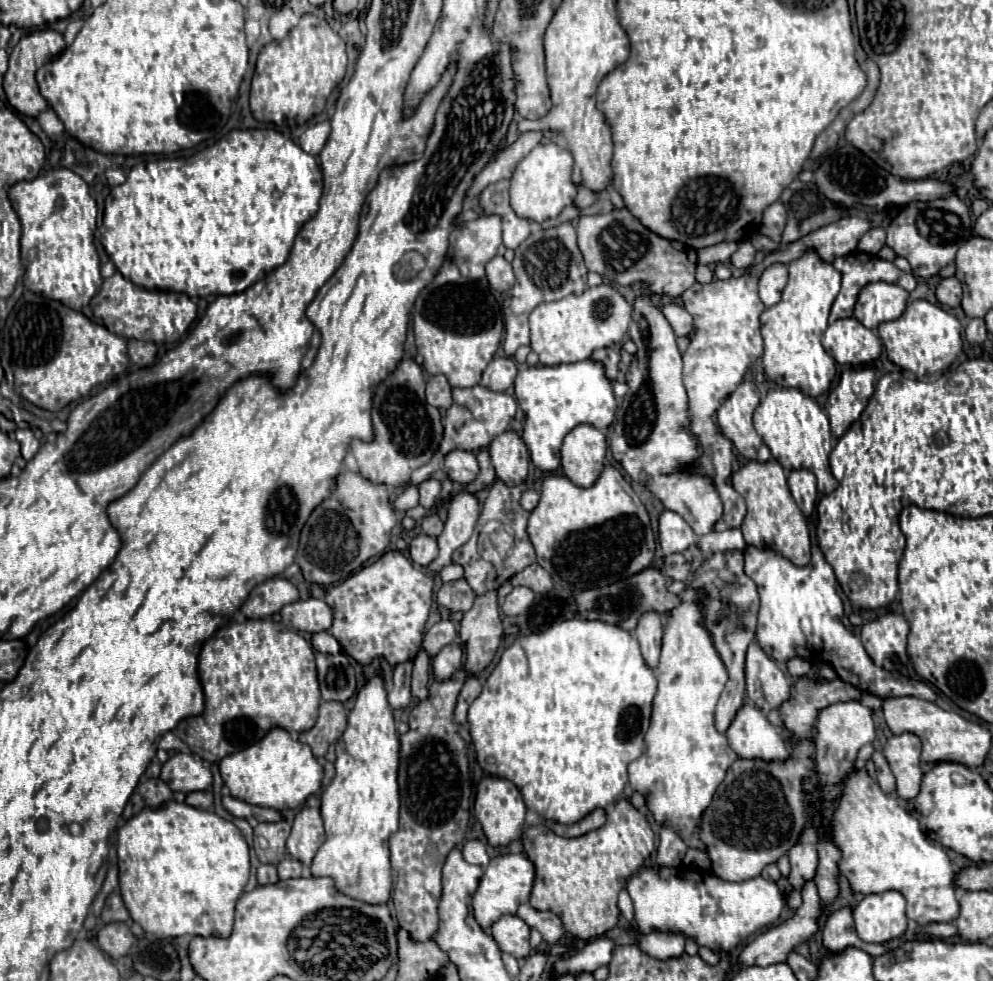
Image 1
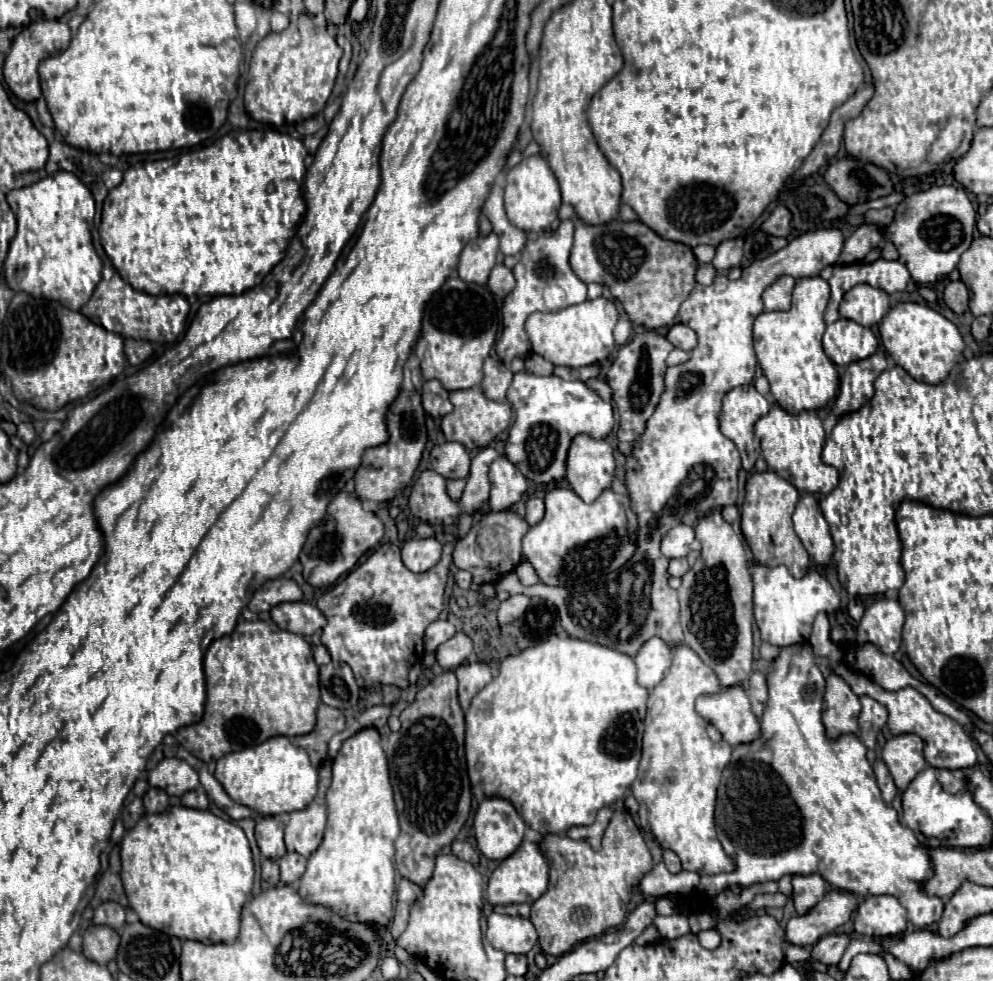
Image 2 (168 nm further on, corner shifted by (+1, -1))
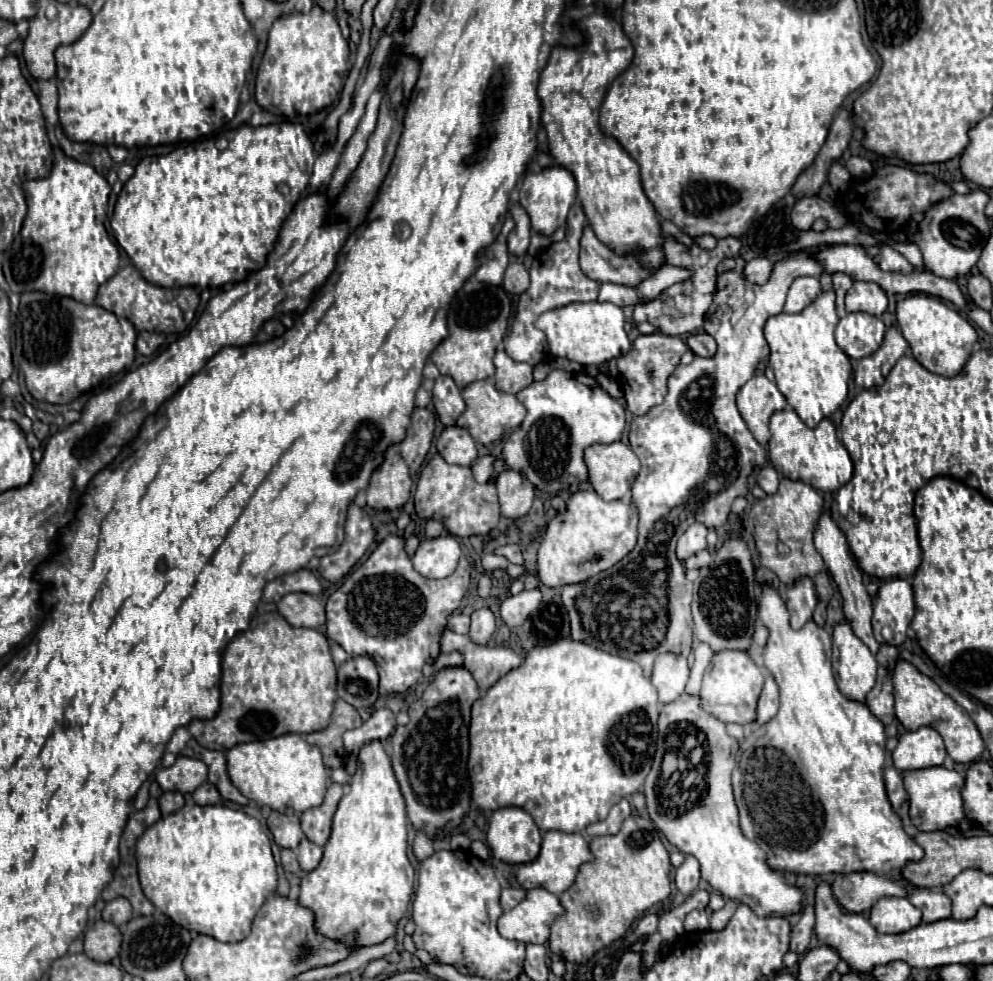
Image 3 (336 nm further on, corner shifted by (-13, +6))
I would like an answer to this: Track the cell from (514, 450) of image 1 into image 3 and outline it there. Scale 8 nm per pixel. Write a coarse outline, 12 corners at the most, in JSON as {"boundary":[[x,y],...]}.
{"boundary":[[505,469],[495,485],[503,517],[529,513],[535,487]]}

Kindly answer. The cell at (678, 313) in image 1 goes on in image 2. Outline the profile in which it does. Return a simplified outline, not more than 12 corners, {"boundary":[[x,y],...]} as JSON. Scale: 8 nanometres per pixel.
{"boundary":[[683,322],[671,324],[667,338],[687,352],[697,346],[697,336]]}

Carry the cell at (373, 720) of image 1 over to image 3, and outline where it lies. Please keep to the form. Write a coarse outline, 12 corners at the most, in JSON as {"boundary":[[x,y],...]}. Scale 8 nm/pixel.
{"boundary":[[363,745],[299,905],[331,939],[377,945],[415,871],[383,745]]}

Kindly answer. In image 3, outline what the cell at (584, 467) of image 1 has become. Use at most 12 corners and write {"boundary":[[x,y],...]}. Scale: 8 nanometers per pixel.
{"boundary":[[629,445],[585,451],[589,481],[605,499],[627,499],[639,459]]}

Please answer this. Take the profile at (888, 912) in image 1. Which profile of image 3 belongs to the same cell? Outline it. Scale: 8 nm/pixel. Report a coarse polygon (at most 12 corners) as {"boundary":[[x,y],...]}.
{"boundary":[[881,897],[869,921],[879,933],[905,933],[921,923],[907,897]]}

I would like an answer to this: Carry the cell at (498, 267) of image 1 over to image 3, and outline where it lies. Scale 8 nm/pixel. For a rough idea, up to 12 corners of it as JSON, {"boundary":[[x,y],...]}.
{"boundary":[[511,263],[503,277],[509,293],[521,295],[529,285],[523,263]]}

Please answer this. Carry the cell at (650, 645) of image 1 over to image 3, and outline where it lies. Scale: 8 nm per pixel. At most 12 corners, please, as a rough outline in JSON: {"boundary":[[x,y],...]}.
{"boundary":[[673,653],[657,657],[651,681],[659,703],[683,695],[689,665]]}

